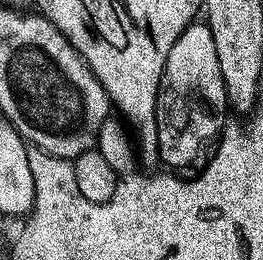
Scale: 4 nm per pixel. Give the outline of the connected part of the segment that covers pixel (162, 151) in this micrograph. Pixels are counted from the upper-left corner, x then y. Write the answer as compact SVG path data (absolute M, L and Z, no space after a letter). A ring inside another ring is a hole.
M190 26L171 46L171 54L167 54L165 69L161 75L161 89L157 92L157 150L159 160L170 164L173 168L189 168L201 152L209 154L214 151L219 137L226 127L225 111L231 108L229 95L223 82L223 74L219 66L219 54L215 50L213 31L207 26Z

